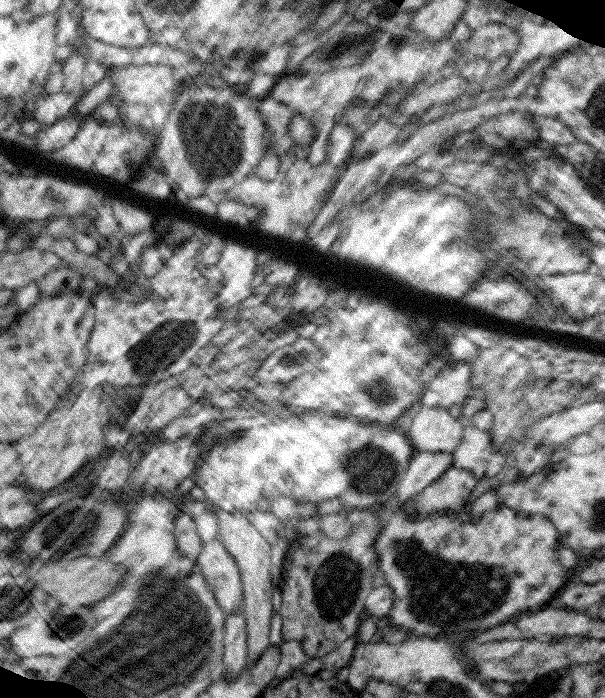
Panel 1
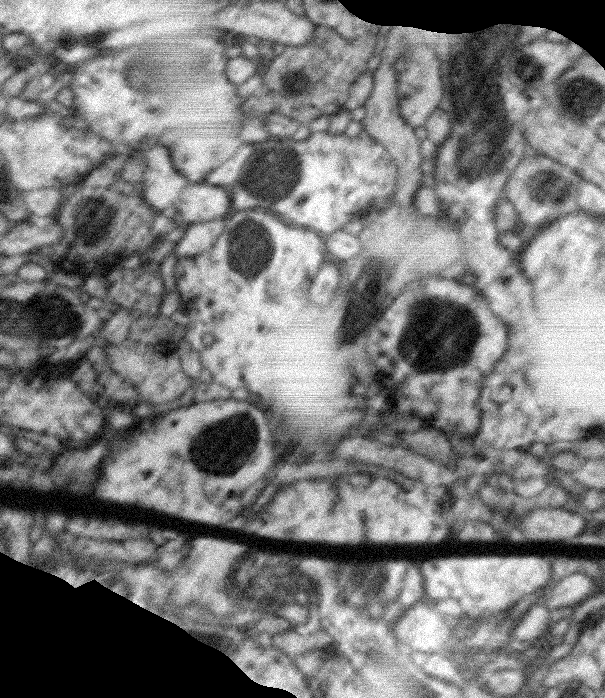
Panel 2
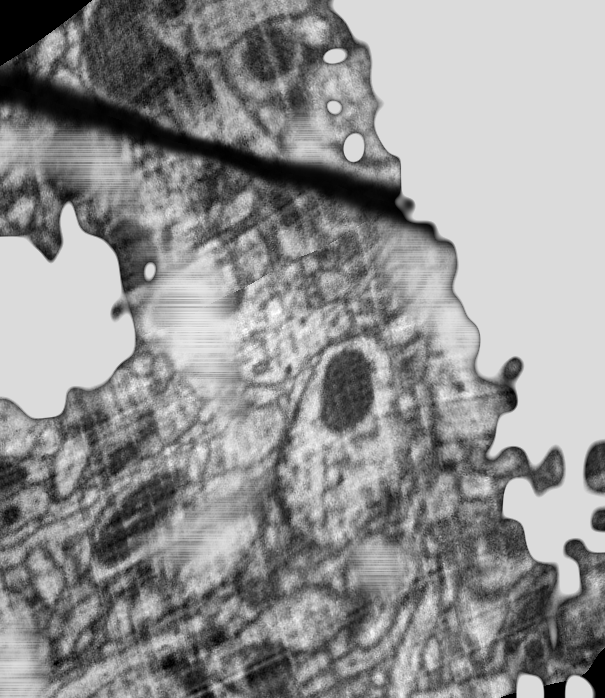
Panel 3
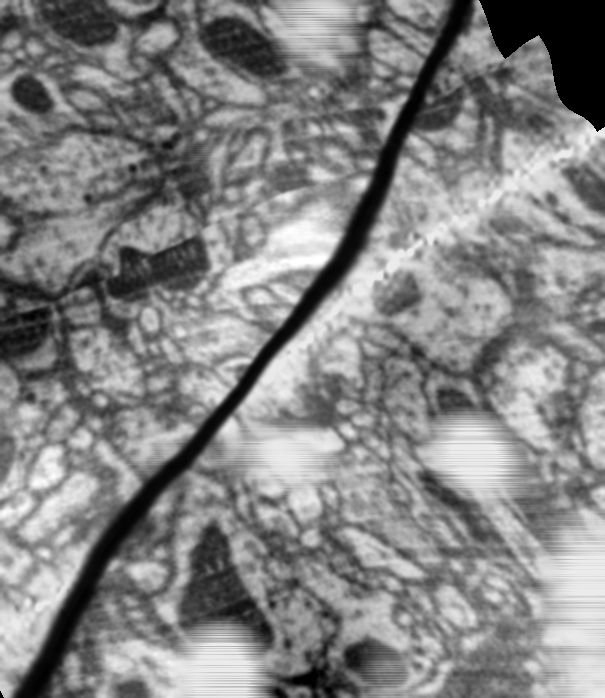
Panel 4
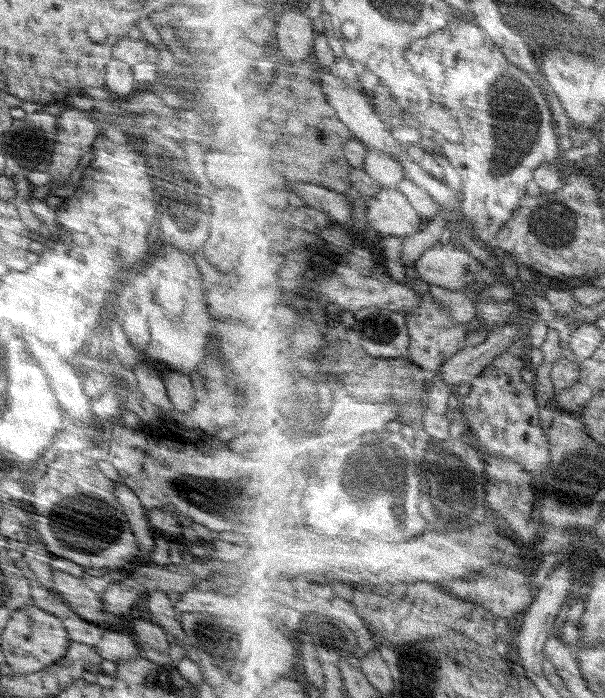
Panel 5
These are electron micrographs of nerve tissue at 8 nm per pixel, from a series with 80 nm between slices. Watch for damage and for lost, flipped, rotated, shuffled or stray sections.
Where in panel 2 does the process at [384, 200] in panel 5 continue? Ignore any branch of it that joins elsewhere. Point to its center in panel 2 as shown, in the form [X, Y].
[199, 201]

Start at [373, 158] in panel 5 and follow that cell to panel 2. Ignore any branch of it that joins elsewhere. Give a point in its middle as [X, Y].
[165, 185]

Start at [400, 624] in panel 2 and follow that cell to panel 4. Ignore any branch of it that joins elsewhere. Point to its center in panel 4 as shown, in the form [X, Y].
[382, 45]

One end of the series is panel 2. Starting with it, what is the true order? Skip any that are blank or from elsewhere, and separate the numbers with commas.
2, 3, 1, 4, 5

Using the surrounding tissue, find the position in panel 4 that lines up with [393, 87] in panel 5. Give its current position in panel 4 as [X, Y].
[338, 577]

